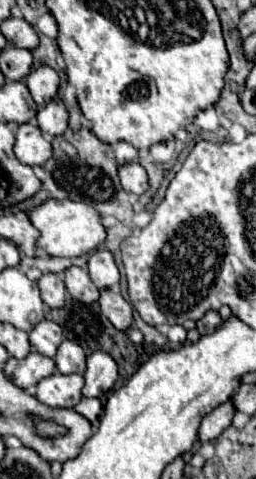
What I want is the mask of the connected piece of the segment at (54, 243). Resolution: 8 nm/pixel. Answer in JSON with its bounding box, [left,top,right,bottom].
[27,199,105,257]

